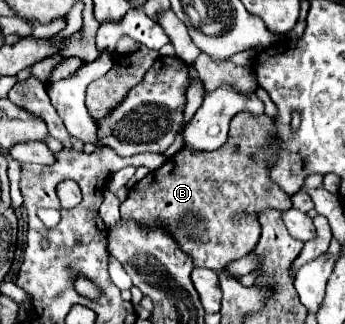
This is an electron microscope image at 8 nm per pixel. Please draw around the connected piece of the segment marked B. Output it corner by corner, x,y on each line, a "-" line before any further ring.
238,113
230,121
228,141
214,151
194,151
190,147
180,149
174,157
170,157
162,167
156,171
150,171
144,179
140,179
128,193
128,199
120,205
120,213
126,219
142,221
142,225
154,225
162,223
166,229
176,229
174,235
178,245
182,245
184,253
190,253
194,257
196,267
206,269
222,269
230,261
236,261
248,253
252,253
254,245
260,237
260,223
258,213
274,207
274,209
290,209
292,201
290,195
278,187
270,175
268,165
278,155
278,147
274,145
276,137
276,125
270,117
250,117
250,113

